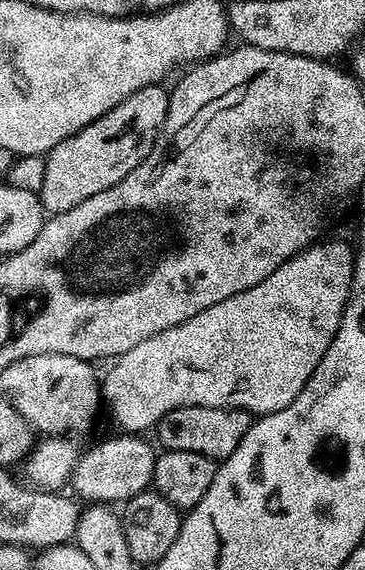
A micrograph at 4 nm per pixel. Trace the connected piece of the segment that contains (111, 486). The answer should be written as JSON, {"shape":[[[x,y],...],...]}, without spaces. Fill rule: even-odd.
{"shape":[[[117,433],[111,439],[102,439],[78,456],[70,474],[69,486],[79,500],[90,505],[121,505],[154,482],[154,460],[156,451],[145,443],[138,433]],[[86,499],[86,500],[84,500]]]}

